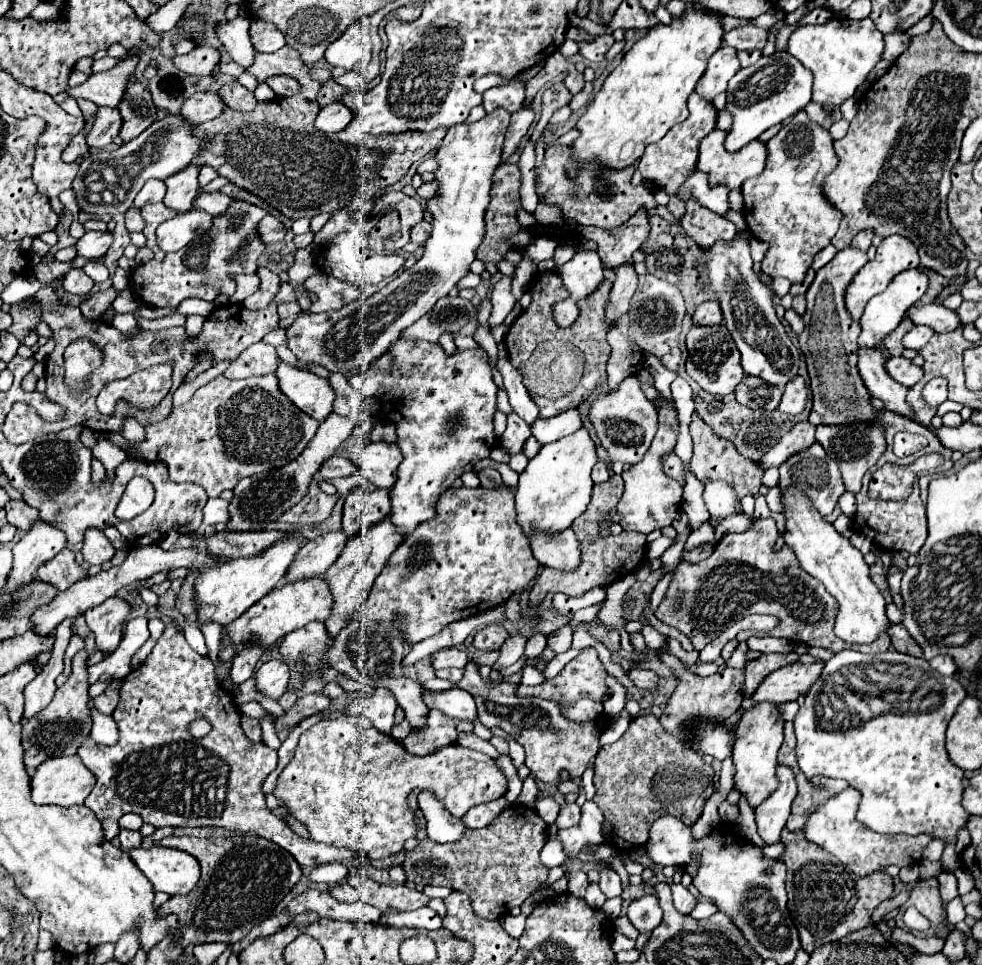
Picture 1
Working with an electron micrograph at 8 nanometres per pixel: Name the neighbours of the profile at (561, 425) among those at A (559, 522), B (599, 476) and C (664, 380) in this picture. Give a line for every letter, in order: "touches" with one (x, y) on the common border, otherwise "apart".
A: touches (562, 437)
B: apart
C: apart

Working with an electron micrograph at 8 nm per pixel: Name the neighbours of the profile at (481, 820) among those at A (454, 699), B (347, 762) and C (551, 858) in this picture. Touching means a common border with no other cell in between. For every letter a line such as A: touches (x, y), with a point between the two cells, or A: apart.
A: apart
B: touches (481, 803)
C: apart

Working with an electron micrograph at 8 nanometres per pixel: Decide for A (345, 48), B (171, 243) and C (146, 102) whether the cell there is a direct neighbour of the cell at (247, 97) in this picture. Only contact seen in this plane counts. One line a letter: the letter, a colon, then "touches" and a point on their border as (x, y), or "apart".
A: apart
B: apart
C: apart

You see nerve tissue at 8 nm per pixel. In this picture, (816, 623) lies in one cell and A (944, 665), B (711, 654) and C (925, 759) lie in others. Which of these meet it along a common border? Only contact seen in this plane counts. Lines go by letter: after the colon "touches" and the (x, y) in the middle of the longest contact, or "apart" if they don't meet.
A: apart
B: touches (711, 640)
C: touches (862, 651)

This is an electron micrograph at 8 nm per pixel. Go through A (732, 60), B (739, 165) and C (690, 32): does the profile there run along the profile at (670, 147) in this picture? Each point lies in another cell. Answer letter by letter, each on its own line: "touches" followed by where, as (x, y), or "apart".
A: touches (702, 97)
B: touches (699, 148)
C: touches (671, 128)

